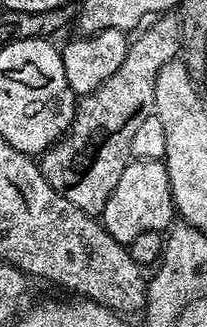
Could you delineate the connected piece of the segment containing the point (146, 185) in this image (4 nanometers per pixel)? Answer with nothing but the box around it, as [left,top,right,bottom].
[101,159,177,246]

